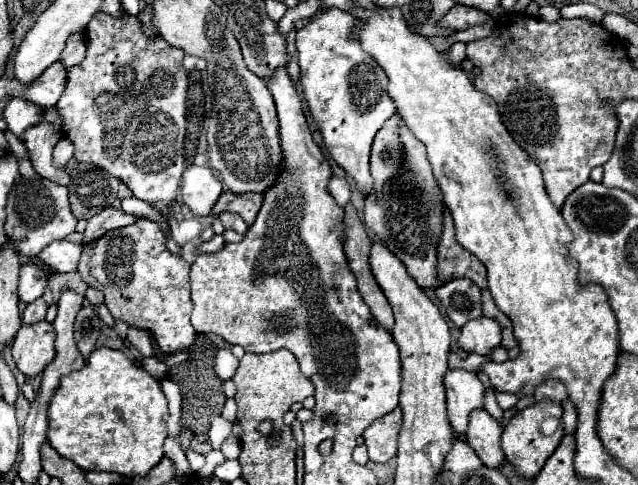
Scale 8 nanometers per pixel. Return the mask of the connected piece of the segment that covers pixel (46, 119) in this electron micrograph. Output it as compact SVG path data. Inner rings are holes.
M41 107L41 113L43 121L39 121L39 125L31 125L31 129L27 129L27 133L23 133L19 141L25 145L35 171L43 179L67 187L69 169L53 165L53 147L63 139L59 111L55 107Z

